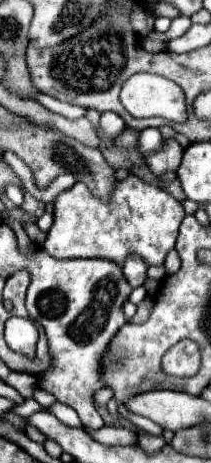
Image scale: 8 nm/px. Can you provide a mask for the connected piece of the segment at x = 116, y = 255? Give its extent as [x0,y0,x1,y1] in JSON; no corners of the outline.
[43,175,185,265]

